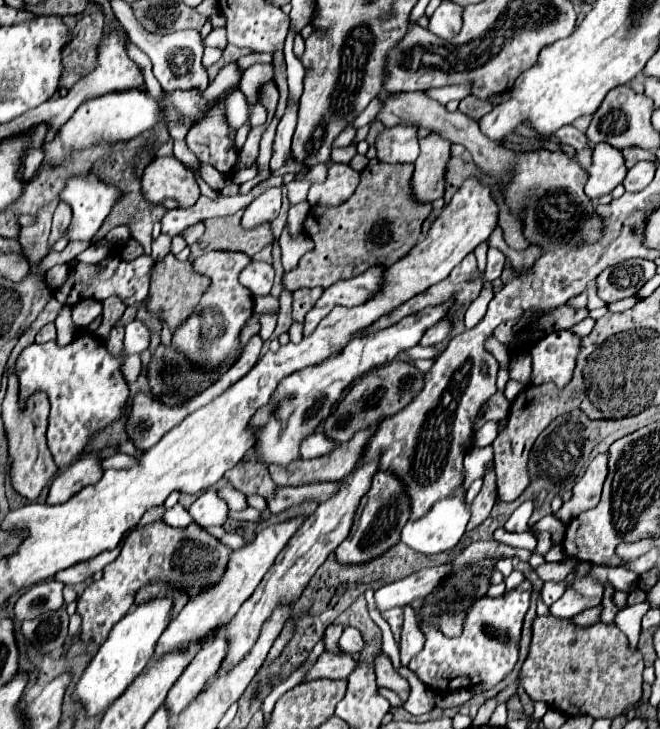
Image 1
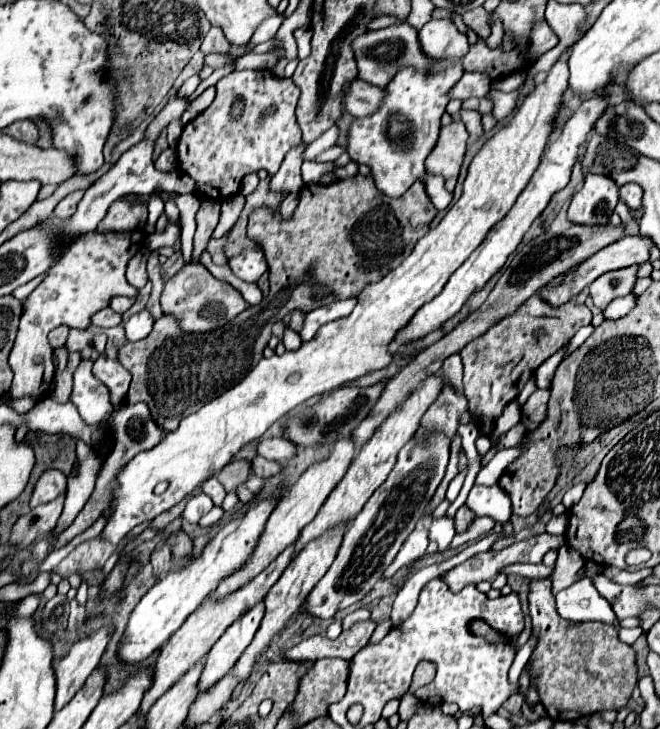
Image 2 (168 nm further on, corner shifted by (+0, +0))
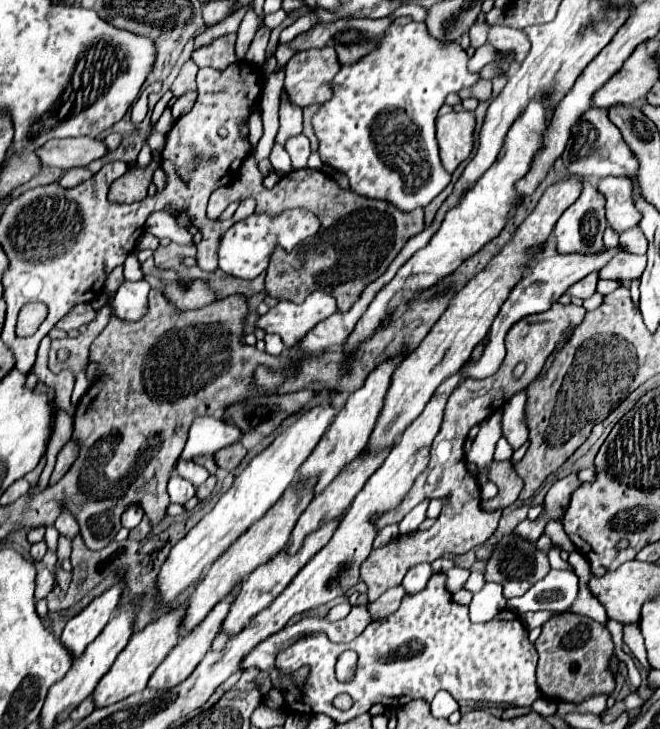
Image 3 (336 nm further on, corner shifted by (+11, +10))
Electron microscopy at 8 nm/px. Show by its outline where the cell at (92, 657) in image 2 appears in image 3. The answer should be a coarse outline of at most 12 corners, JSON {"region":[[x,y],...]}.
{"region":[[110,587],[66,623],[60,643],[78,659],[116,613]]}

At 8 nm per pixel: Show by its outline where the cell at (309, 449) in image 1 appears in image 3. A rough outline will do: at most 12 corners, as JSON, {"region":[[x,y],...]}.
{"region":[[198,417],[180,459],[242,441],[234,423]]}

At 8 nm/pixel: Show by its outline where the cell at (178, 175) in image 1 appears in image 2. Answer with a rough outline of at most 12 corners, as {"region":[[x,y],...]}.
{"region":[[171,147],[155,159],[155,169],[173,171],[177,153]]}

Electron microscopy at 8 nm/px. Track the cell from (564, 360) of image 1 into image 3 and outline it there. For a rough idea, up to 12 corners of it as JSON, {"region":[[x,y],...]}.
{"region":[[498,409],[480,425],[466,459],[480,471],[494,463],[494,449],[502,437]]}

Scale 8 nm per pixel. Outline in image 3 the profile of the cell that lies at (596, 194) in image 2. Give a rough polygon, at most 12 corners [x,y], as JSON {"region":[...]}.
{"region":[[582,181],[554,227],[560,253],[596,253],[606,197]]}

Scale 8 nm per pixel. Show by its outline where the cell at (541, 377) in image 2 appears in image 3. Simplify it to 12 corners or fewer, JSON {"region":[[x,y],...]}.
{"region":[[526,389],[504,403],[502,435],[518,449],[528,439]]}

